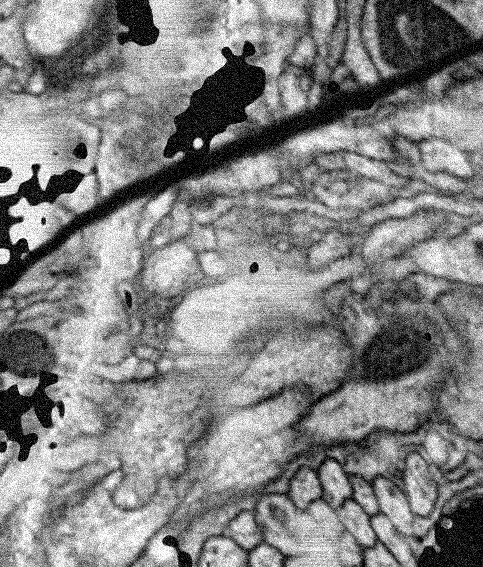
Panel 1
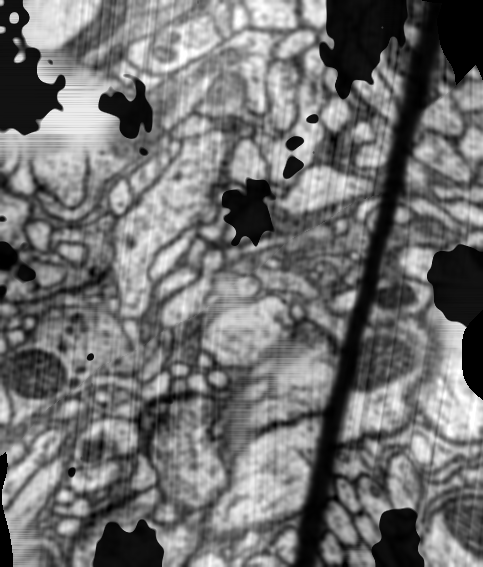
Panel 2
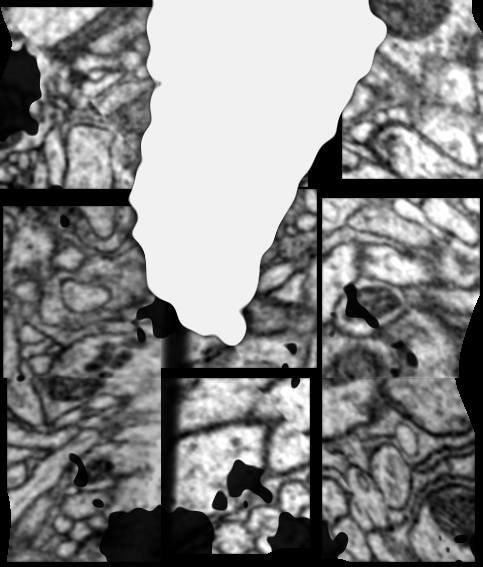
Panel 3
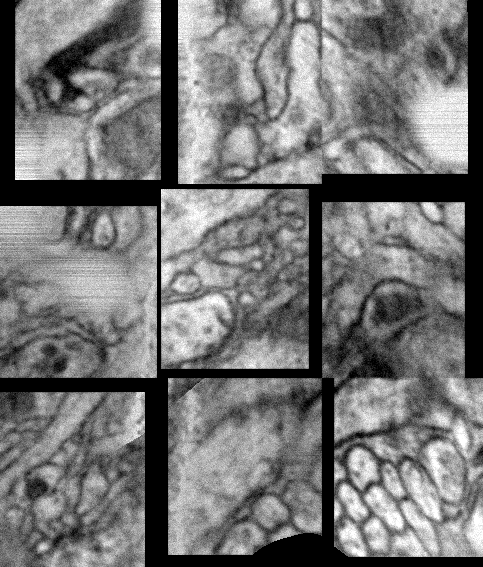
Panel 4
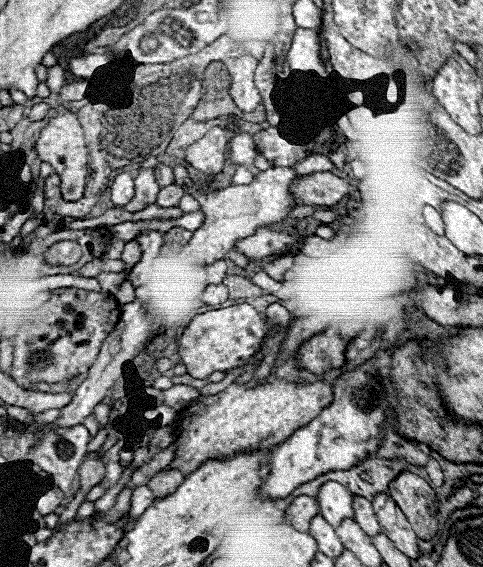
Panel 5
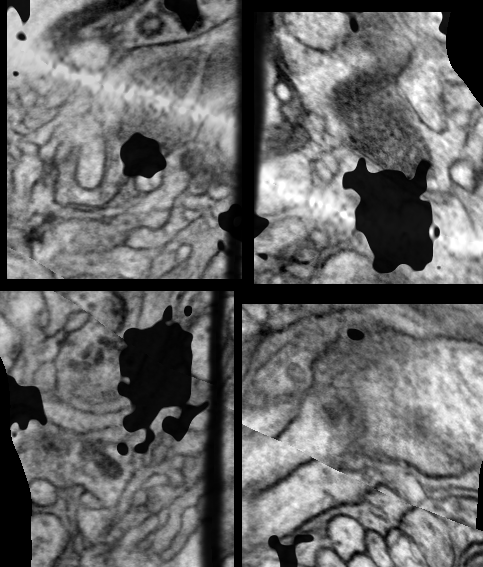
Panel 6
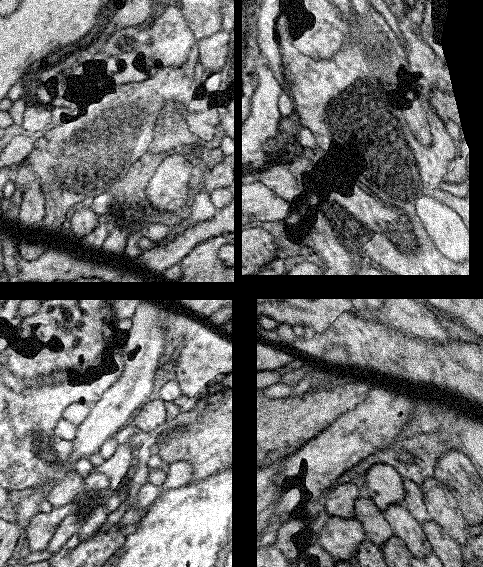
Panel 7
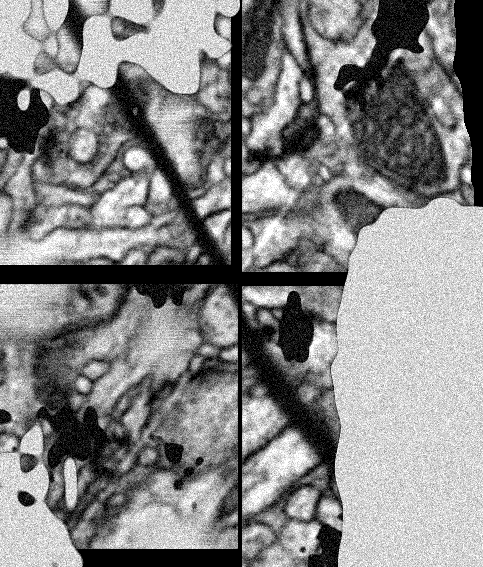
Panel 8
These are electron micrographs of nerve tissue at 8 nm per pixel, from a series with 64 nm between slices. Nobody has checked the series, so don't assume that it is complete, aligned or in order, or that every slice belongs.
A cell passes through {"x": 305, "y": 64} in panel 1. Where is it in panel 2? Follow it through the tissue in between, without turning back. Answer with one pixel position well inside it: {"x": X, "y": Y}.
{"x": 296, "y": 42}

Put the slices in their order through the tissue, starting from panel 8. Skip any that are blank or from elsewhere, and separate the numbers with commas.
8, 7, 6, 5, 4, 3, 2, 1

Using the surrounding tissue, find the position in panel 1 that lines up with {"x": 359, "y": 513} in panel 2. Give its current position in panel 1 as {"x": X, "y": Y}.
{"x": 377, "y": 514}

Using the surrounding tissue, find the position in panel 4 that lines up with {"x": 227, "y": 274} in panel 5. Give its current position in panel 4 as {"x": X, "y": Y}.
{"x": 197, "y": 264}

